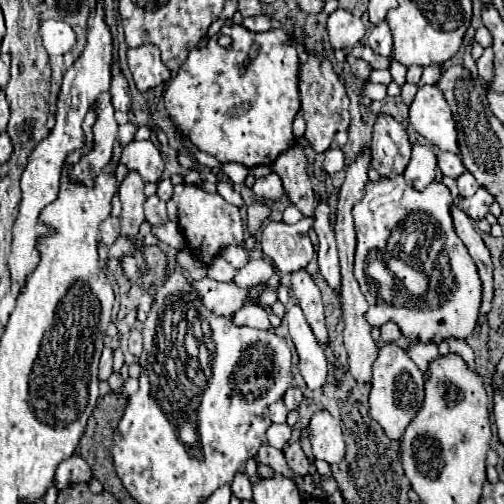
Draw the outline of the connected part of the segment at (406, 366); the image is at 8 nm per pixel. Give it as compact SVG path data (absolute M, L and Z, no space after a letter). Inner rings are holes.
M396 343L380 347L378 357L372 365L372 389L370 389L370 413L380 423L384 433L392 439L400 439L412 417L418 413L424 399L424 375Z

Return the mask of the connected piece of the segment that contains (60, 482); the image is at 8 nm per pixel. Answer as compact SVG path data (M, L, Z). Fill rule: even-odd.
M72 455L70 459L62 461L62 465L56 469L56 487L64 489L64 485L70 483L88 483L92 479L88 463L80 455Z

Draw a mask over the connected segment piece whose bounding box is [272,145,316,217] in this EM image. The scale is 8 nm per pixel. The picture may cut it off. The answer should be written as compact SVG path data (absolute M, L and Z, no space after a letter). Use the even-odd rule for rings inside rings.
M292 145L288 153L282 153L272 163L272 171L282 179L292 205L296 205L304 217L312 217L316 209L316 197L306 171L306 157L302 149L298 145Z

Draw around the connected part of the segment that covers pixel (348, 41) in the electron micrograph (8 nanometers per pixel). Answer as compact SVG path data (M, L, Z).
M338 7L328 17L328 35L334 49L350 51L364 37L364 25L360 17L354 17L346 9Z

